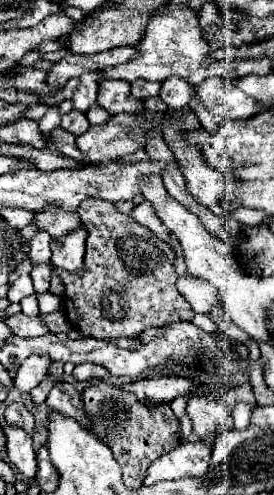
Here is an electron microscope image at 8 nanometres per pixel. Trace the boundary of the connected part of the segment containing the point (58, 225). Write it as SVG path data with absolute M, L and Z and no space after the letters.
M48 208L48 212L40 212L38 216L34 216L32 224L38 226L38 232L44 230L48 232L52 238L56 238L58 234L66 234L72 232L74 228L78 228L80 216L78 212L62 212L58 208Z

